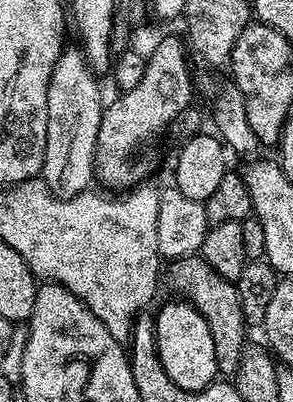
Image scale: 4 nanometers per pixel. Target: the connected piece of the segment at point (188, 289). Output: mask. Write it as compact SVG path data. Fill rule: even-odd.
M201 256L188 258L175 258L165 267L164 278L170 281L170 286L175 290L179 299L185 300L208 320L208 328L212 332L212 340L216 344L216 360L219 371L223 375L233 376L238 371L240 356L243 346L247 345L248 327L244 316L240 312L240 296L237 285L225 279L219 272L211 268Z

